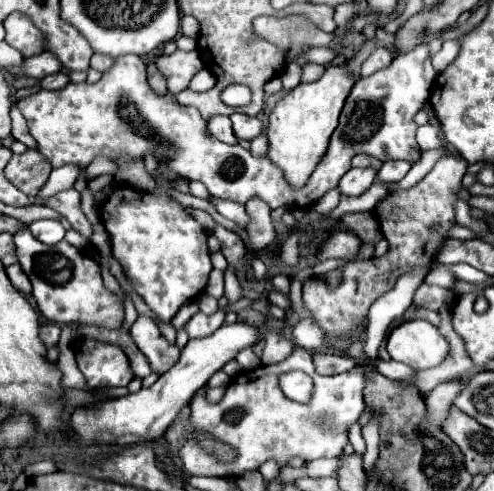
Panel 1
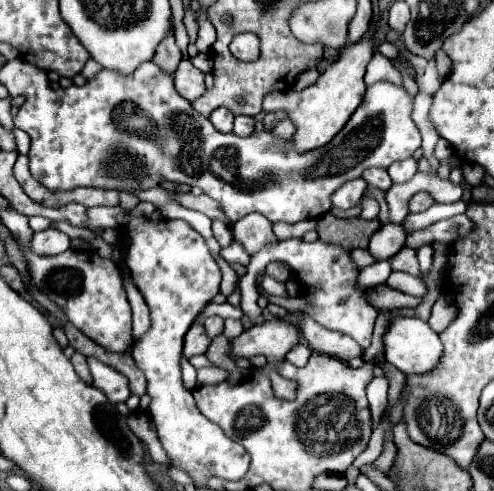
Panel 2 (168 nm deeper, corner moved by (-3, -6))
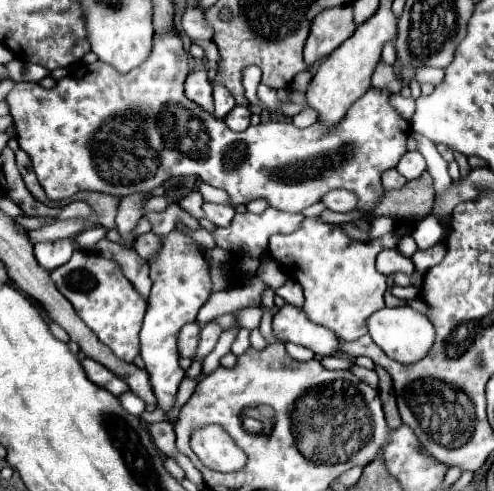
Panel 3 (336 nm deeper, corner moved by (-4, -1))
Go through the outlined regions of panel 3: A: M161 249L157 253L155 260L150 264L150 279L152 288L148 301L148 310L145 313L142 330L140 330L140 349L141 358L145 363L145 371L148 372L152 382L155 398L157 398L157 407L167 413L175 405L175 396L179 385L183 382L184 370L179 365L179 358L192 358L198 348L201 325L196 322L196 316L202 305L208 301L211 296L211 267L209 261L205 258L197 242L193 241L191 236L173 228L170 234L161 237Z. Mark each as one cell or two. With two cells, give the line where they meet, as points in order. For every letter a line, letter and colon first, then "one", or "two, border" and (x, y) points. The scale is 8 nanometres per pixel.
A: two, border (195, 322), (187, 322), (175, 334), (176, 350), (179, 357)

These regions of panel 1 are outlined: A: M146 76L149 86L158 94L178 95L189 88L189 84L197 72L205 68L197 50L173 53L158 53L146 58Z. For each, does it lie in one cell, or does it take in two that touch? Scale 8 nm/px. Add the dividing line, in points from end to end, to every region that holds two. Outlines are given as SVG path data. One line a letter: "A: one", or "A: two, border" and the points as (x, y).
A: two, border (156, 56), (155, 66), (163, 76), (168, 92)

